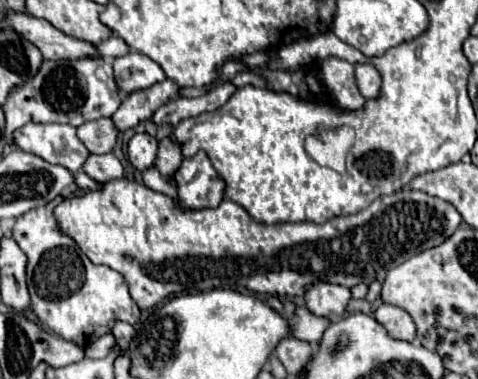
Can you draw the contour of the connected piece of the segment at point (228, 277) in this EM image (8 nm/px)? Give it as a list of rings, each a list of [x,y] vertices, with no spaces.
[[[126,178],[106,182],[102,190],[88,190],[80,198],[66,200],[56,206],[54,214],[58,218],[60,230],[72,236],[92,262],[106,264],[126,278],[130,296],[140,310],[160,304],[170,294],[194,288],[210,290],[246,286],[248,290],[260,294],[274,294],[276,290],[278,294],[302,296],[304,290],[316,280],[346,288],[352,288],[360,282],[370,284],[374,280],[384,280],[388,270],[396,268],[414,254],[440,246],[462,222],[462,216],[450,202],[418,190],[398,190],[390,196],[378,196],[366,210],[354,216],[338,216],[326,224],[316,226],[314,222],[280,222],[268,226],[254,222],[252,216],[232,200],[222,200],[216,208],[182,210],[174,198]]]

